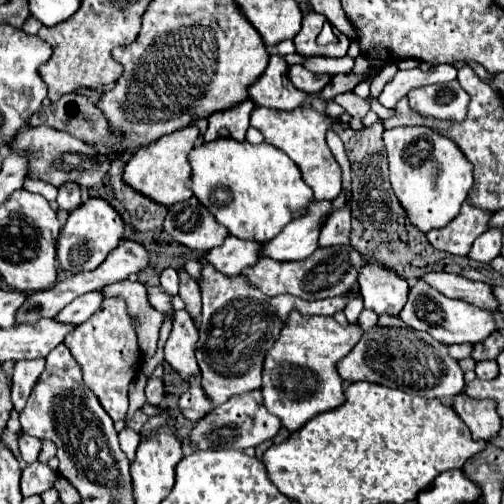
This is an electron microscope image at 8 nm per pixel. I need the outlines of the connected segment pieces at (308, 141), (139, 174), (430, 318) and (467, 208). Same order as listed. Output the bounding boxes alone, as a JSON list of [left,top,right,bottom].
[[252,108,342,200],[122,124,200,206],[398,280,496,344],[426,204,492,256]]

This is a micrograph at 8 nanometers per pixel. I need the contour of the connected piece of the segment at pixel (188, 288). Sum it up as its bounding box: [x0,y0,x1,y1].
[178,268,202,316]

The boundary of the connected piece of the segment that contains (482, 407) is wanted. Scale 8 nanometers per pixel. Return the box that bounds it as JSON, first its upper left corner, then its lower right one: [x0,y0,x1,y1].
[454,394,502,440]

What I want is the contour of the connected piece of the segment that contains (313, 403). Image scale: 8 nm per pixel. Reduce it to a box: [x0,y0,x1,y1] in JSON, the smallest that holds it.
[260,310,362,432]

